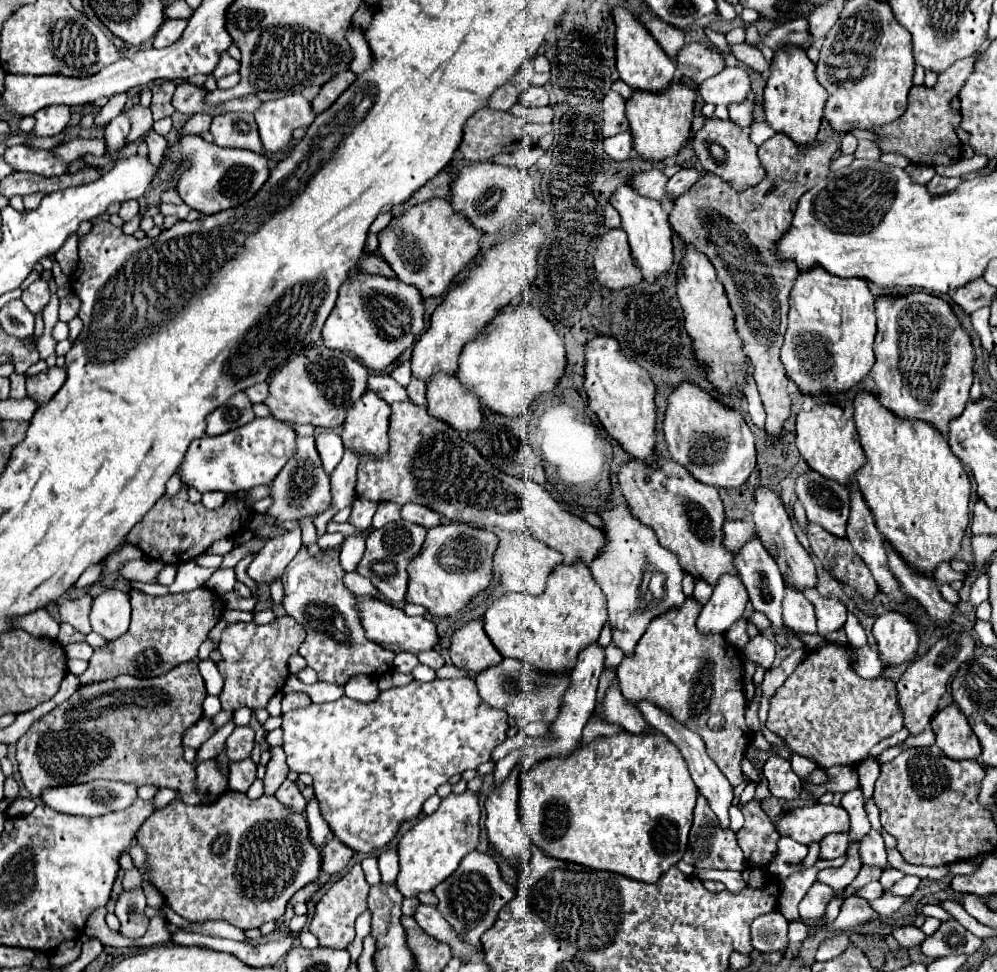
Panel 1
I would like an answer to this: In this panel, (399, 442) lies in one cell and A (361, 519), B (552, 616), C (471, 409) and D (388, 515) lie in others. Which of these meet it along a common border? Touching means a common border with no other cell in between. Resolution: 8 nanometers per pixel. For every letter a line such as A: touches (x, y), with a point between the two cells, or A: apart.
A: touches (368, 499)
B: touches (575, 562)
C: touches (441, 421)
D: touches (390, 501)

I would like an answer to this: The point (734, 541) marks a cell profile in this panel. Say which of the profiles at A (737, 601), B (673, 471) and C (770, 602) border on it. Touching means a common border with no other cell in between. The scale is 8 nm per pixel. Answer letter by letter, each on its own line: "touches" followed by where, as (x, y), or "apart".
A: apart
B: touches (723, 539)
C: touches (744, 544)

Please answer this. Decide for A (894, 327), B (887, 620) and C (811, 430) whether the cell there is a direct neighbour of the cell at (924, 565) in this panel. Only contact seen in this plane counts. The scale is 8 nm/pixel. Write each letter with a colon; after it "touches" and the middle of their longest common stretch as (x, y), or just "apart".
A: touches (908, 419)
B: apart
C: touches (861, 447)

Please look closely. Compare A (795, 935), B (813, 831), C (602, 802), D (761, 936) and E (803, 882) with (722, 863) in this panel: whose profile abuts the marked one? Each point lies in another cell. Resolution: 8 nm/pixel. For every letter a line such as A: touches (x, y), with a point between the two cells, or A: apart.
A: apart
B: apart
C: touches (689, 830)
D: apart
E: apart

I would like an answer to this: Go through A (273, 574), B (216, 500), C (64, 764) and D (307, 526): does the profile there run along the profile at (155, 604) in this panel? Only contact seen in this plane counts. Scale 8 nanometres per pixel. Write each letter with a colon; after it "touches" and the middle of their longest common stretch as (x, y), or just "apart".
A: apart
B: apart
C: touches (138, 677)
D: apart

